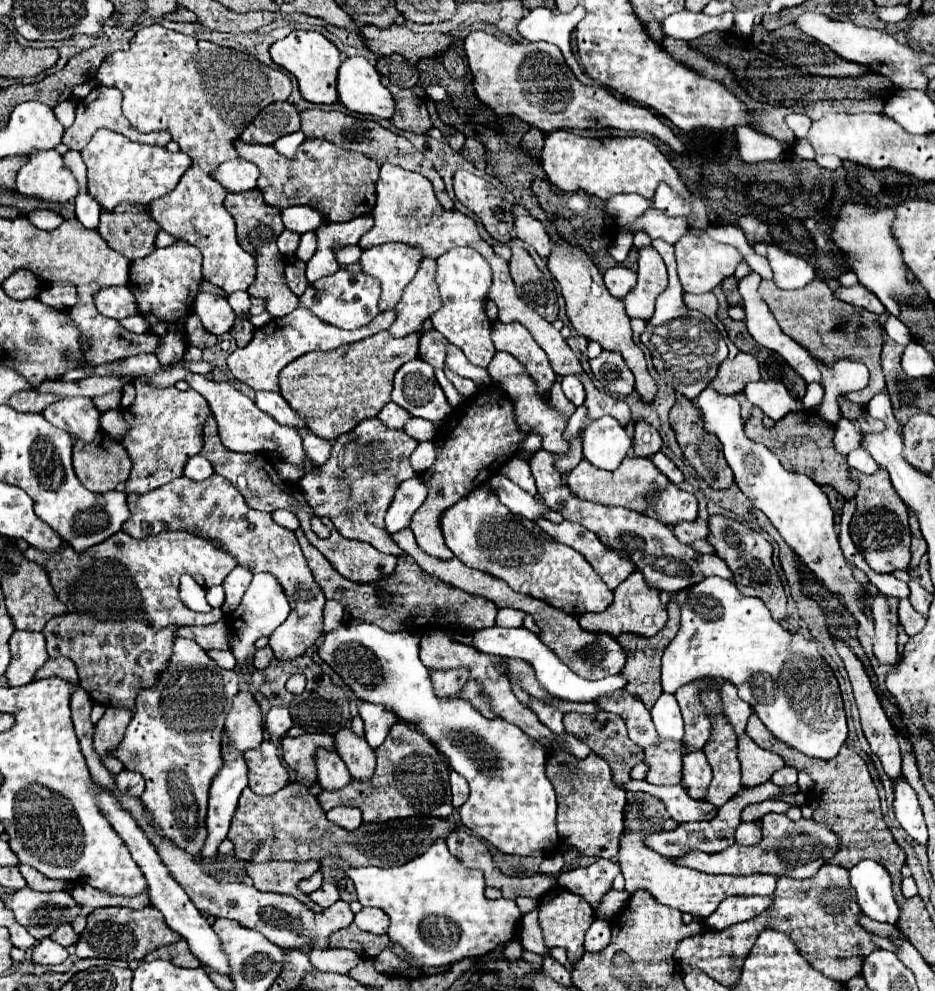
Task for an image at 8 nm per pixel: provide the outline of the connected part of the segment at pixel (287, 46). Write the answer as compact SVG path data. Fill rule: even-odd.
M293 31L271 47L273 61L295 75L303 99L317 105L337 103L337 69L341 65L339 49L317 31Z

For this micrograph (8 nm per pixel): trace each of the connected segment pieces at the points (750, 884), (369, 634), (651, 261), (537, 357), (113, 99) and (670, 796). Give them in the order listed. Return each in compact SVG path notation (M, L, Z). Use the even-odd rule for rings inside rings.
M629 801L625 807L625 829L619 845L619 867L625 877L625 891L635 893L639 889L649 891L659 903L679 909L683 913L691 913L693 917L707 919L723 899L731 895L771 895L775 891L777 877L773 875L749 875L749 877L733 877L733 875L705 875L701 871L693 871L681 865L675 865L671 859L655 853L645 845L645 815L641 801Z
M369 623L339 625L335 631L331 631L331 633L327 633L327 635L323 637L323 643L319 645L317 653L319 653L319 657L351 687L351 691L353 691L359 699L369 701L369 703L379 703L379 705L385 705L385 707L393 709L393 711L399 715L401 721L409 721L409 723L415 725L423 735L427 735L427 739L451 761L451 767L469 781L471 795L469 795L469 799L465 801L465 805L459 809L459 813L461 813L461 823L463 823L467 829L471 829L473 833L481 835L485 841L489 841L489 843L491 843L493 847L497 847L501 853L521 855L521 857L538 855L542 857L553 856L553 851L557 851L557 843L559 843L559 835L557 835L557 829L555 829L557 803L555 803L555 791L553 791L553 787L551 787L551 781L549 781L547 775L545 775L545 749L543 749L541 745L537 745L533 739L529 739L529 735L523 733L517 725L511 725L511 723L507 723L507 721L503 721L503 719L493 719L493 721L485 719L479 711L475 711L475 709L471 707L469 701L461 701L459 697L451 697L451 699L439 699L439 697L435 697L435 693L433 693L433 683L431 683L431 677L429 677L429 669L421 663L419 653L417 653L417 635L413 635L413 633L401 633L401 631L399 631L399 633L387 633L387 631L383 631L381 627L369 625Z
M649 245L639 249L639 281L637 287L625 297L625 309L629 317L649 319L655 309L655 299L667 287L667 269L661 255Z
M495 321L491 327L491 339L493 339L493 345L497 351L511 353L525 367L525 373L533 375L537 391L541 393L541 397L549 399L549 393L551 393L551 387L555 381L555 373L549 365L547 355L535 343L535 339L529 335L529 331L521 323L505 325L501 321Z
M95 87L79 105L77 105L77 117L75 117L75 123L65 131L63 135L63 143L69 147L69 149L77 149L81 151L93 137L93 133L97 129L111 129L111 131L117 131L125 137L129 137L131 141L139 141L139 143L149 143L149 145L167 145L171 141L171 135L167 131L153 131L153 133L139 133L137 129L133 129L127 121L127 117L121 113L121 91L115 89L115 87Z
M629 781L621 785L625 791L643 791L649 793L657 799L661 799L675 823L687 823L687 821L703 821L703 819L713 819L717 815L717 807L707 803L707 801L695 801L691 799L681 785L673 787L655 787L647 781Z

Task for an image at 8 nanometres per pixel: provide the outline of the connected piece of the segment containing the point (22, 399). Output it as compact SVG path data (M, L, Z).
M25 389L25 391L17 391L15 395L11 395L7 405L17 409L17 411L23 411L23 413L41 413L45 407L53 405L59 399L61 399L61 395L39 393L39 391L33 391L33 389Z

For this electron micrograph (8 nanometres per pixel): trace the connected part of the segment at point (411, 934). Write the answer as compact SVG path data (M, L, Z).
M439 837L421 857L415 857L401 867L351 869L343 865L339 857L325 857L321 859L321 865L343 869L357 887L359 903L383 909L391 921L387 935L411 955L411 961L403 963L385 949L373 959L379 973L395 975L395 971L403 971L403 967L419 973L423 965L441 967L467 957L483 957L519 933L521 911L517 903L509 899L487 899L483 873L463 867L463 863L449 853L445 837Z

